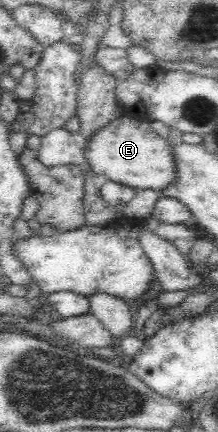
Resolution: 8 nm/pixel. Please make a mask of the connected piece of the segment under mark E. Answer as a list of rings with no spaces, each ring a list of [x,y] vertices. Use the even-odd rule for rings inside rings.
[[[118,116],[97,135],[93,135],[89,145],[84,145],[84,155],[95,175],[105,175],[108,180],[139,190],[151,188],[161,191],[165,187],[171,187],[179,179],[177,156],[172,142],[151,129],[145,118]]]

